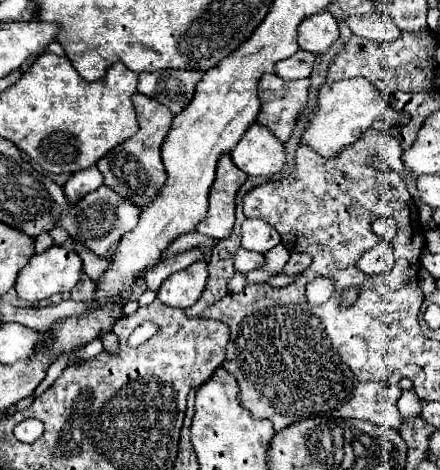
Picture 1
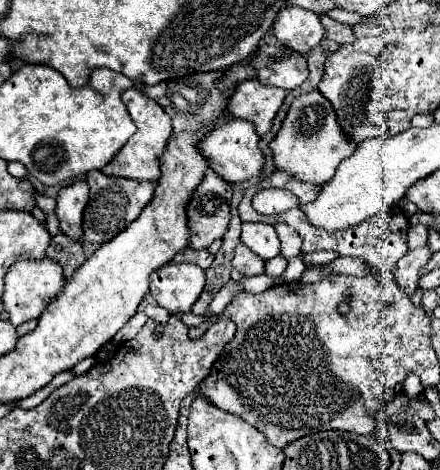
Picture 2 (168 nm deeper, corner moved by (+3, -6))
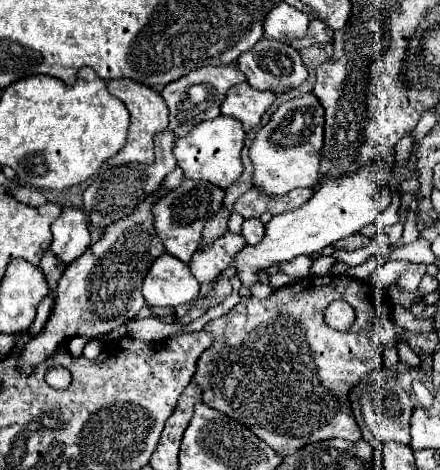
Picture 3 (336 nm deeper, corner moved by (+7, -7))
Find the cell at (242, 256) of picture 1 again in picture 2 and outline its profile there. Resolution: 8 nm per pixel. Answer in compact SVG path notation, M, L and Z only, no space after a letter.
M244 244L236 246L232 264L244 276L256 276L256 274L262 274L262 270L264 270L264 260L258 258L256 254L252 254Z

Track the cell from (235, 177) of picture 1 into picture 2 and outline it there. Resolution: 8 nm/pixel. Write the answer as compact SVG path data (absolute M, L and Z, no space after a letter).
M208 168L202 184L188 202L188 222L192 230L190 248L202 250L214 240L224 238L230 222L230 200L232 184Z

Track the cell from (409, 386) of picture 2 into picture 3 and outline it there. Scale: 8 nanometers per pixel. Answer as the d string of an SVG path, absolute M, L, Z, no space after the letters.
M402 339L398 341L396 347L398 347L398 355L400 355L400 359L402 359L408 367L414 367L414 365L420 363L420 357L418 357L418 355L412 351L412 347L410 347L408 343L404 343Z

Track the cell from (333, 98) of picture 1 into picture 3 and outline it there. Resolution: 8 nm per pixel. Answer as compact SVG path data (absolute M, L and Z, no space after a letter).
M306 93L296 99L284 101L276 113L270 117L270 121L260 127L256 133L252 145L250 145L250 159L254 165L254 177L252 177L252 187L258 189L262 195L286 195L296 187L308 187L314 189L320 181L320 155L318 151L322 149L322 139L324 139L324 109L318 103L316 95Z

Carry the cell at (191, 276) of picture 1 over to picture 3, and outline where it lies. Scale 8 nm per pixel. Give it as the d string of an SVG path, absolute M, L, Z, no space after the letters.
M168 253L160 255L152 263L142 285L142 295L150 307L178 307L196 299L198 293L200 283L192 275L190 267Z

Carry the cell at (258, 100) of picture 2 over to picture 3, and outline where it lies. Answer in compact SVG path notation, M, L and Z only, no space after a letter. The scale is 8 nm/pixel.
M240 83L226 93L222 115L242 121L244 129L254 129L274 99L272 91L256 91L248 83Z

